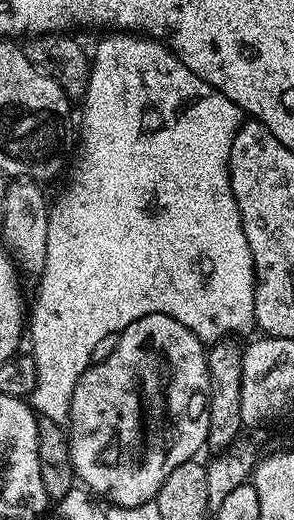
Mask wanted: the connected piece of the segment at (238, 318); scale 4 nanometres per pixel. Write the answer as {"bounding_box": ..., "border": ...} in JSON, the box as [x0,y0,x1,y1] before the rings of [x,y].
{"bounding_box":[29,31,255,426],"border":[[[111,31],[103,35],[103,38],[95,45],[95,53],[93,49],[93,56],[90,58],[90,62],[91,74],[87,80],[87,92],[81,101],[81,104],[83,104],[83,142],[79,145],[79,162],[75,165],[75,174],[72,175],[71,182],[68,183],[67,190],[63,193],[63,198],[61,198],[56,205],[54,202],[54,204],[50,206],[49,212],[51,218],[49,219],[49,235],[47,236],[47,246],[45,247],[45,267],[37,281],[37,284],[39,284],[39,294],[35,297],[35,306],[33,306],[32,309],[30,306],[29,309],[29,341],[31,337],[29,356],[35,360],[35,366],[37,367],[37,387],[34,392],[31,393],[29,401],[39,417],[44,417],[62,426],[68,424],[71,416],[73,391],[77,387],[77,383],[81,379],[83,372],[93,364],[91,359],[93,349],[101,339],[105,338],[105,335],[113,335],[114,333],[120,334],[125,327],[129,327],[129,323],[133,323],[145,315],[153,315],[154,313],[169,315],[173,319],[177,319],[177,323],[189,327],[189,331],[193,331],[193,335],[197,335],[199,340],[204,343],[222,341],[235,335],[231,333],[243,333],[247,328],[252,328],[252,326],[255,325],[255,260],[249,251],[249,243],[245,239],[245,231],[243,230],[243,220],[239,214],[237,203],[233,199],[231,180],[229,179],[229,167],[227,166],[229,163],[229,151],[233,147],[233,139],[237,135],[239,126],[242,125],[245,120],[243,110],[236,107],[224,93],[217,91],[209,83],[202,81],[197,75],[193,75],[193,71],[189,71],[189,67],[185,67],[185,63],[182,59],[176,57],[163,42],[142,35],[136,35],[130,31]]]}

